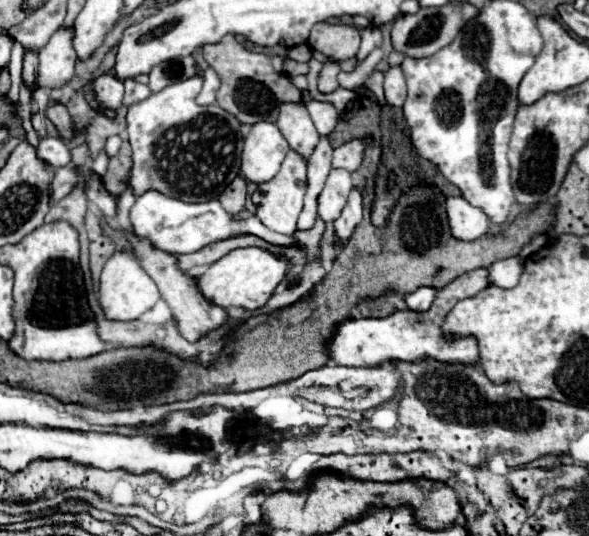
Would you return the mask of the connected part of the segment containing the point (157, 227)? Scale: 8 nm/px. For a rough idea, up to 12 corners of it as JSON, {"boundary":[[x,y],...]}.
{"boundary":[[157,190],[131,208],[139,238],[191,254],[235,234],[279,246],[297,240],[257,218],[235,220],[217,200],[179,202]]}

